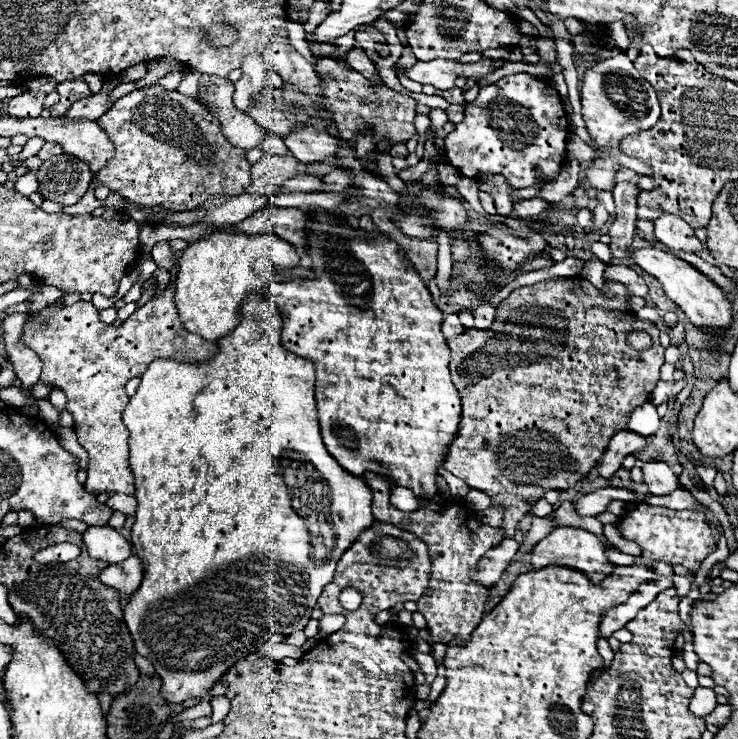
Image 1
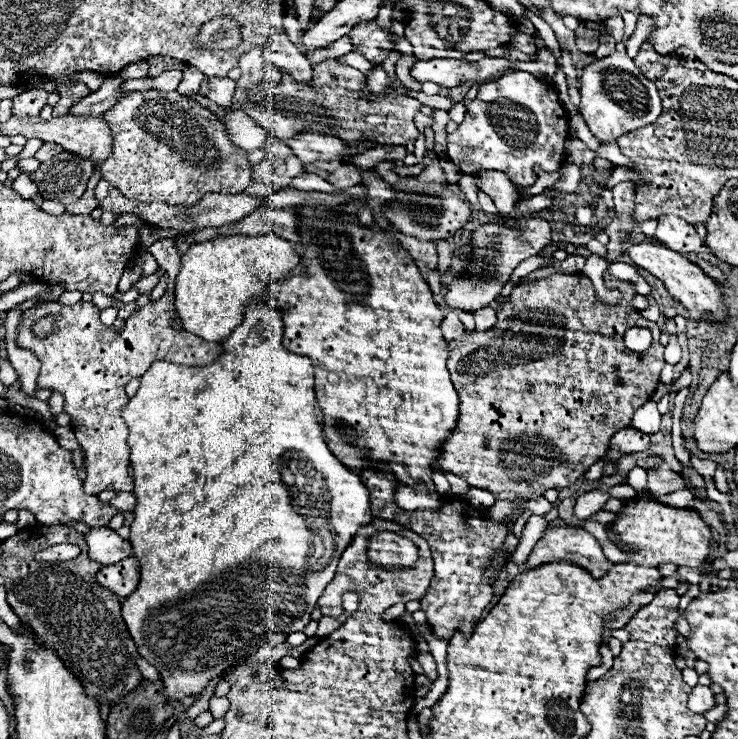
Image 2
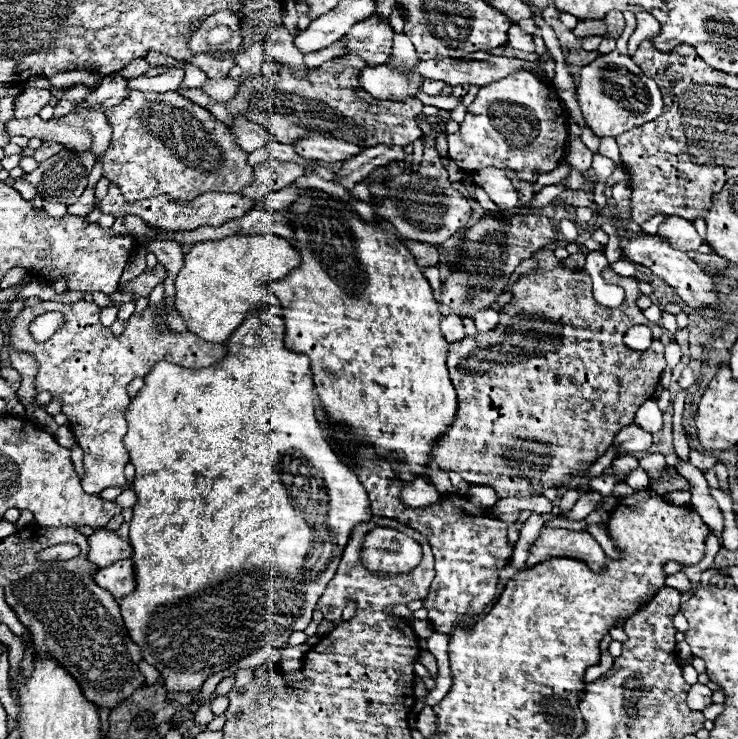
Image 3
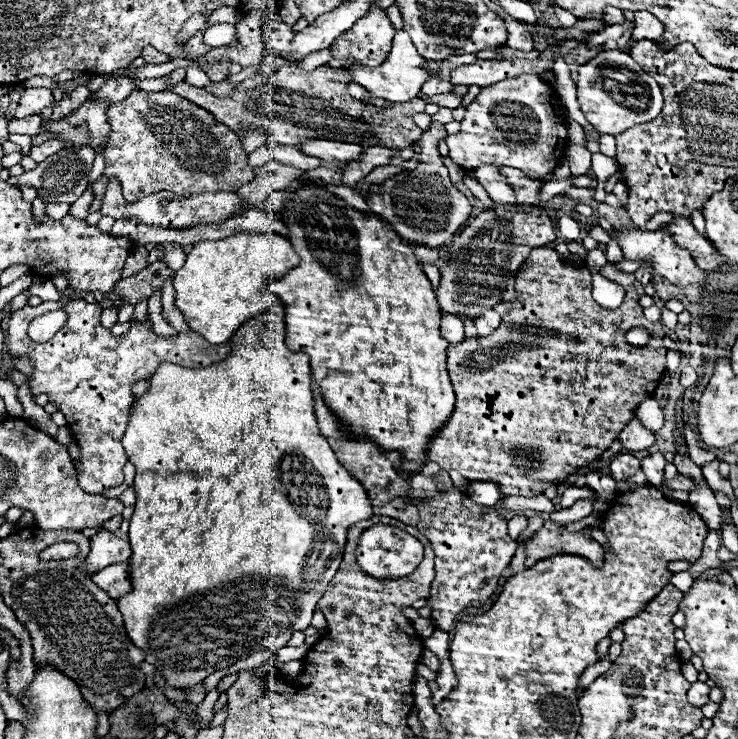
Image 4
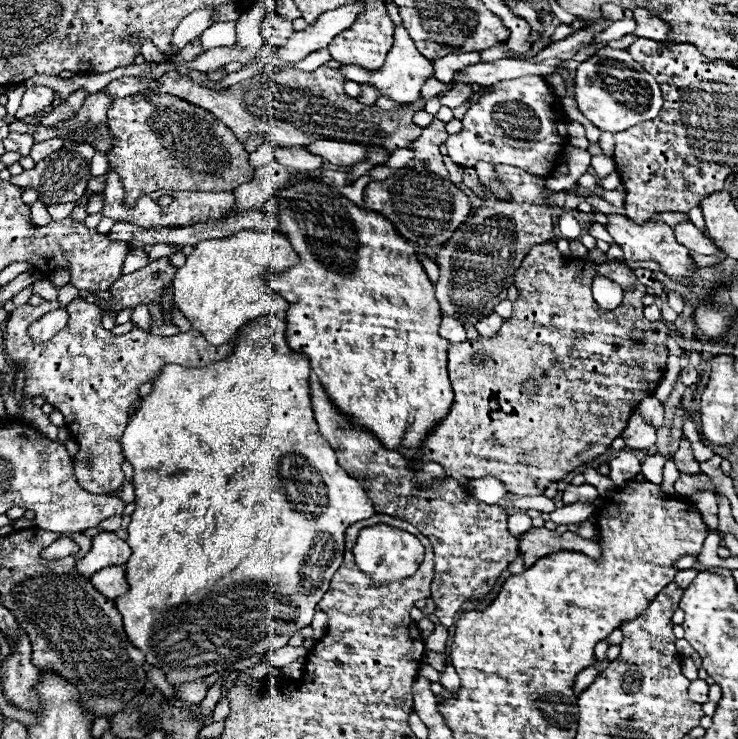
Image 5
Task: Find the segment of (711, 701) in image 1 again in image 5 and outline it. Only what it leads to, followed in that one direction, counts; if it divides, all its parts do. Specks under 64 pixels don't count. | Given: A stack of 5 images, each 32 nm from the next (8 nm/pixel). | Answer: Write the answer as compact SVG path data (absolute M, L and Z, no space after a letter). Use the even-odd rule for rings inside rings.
M700 678L698 680L692 680L688 694L690 694L690 700L692 702L704 704L704 702L708 702L708 684L704 680L700 680Z

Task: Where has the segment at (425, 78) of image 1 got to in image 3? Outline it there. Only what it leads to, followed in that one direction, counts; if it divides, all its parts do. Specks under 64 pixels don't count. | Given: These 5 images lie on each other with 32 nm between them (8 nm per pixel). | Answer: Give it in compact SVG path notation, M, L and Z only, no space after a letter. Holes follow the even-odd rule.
M490 56L488 60L476 60L476 62L456 62L456 60L422 60L416 66L416 74L420 74L424 80L438 80L448 86L458 84L476 84L484 86L488 82L500 80L508 74L514 74L522 70L522 60L516 58L502 58L502 56Z

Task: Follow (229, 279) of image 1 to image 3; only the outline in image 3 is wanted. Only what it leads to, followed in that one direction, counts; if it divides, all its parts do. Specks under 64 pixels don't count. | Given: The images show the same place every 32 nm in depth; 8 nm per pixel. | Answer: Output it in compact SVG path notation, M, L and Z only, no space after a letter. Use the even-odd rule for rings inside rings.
M228 236L222 240L198 242L184 254L184 268L176 276L176 310L186 328L206 342L222 344L242 324L254 306L276 306L276 296L268 290L268 282L286 276L300 264L294 246L276 236Z

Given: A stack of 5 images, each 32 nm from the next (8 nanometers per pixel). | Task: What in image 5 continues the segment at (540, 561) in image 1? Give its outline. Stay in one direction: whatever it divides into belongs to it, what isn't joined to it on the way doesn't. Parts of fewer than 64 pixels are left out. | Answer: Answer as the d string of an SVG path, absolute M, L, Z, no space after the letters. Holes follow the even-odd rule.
M536 528L520 536L520 550L524 554L524 564L530 568L536 560L554 554L558 550L568 550L568 552L580 552L586 554L588 558L598 560L602 556L600 544L594 540L586 540L578 536L576 532L556 532L556 530L546 530L546 528Z

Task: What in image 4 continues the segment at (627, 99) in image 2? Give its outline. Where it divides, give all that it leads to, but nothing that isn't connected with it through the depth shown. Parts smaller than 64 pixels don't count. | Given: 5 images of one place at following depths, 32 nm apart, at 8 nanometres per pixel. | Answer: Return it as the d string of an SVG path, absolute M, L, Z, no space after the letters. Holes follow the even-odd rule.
M606 50L600 52L588 64L578 68L578 102L586 120L598 134L622 134L632 126L654 120L662 110L662 92L652 76L646 76L642 68L626 52ZM626 78L626 80L620 80Z

